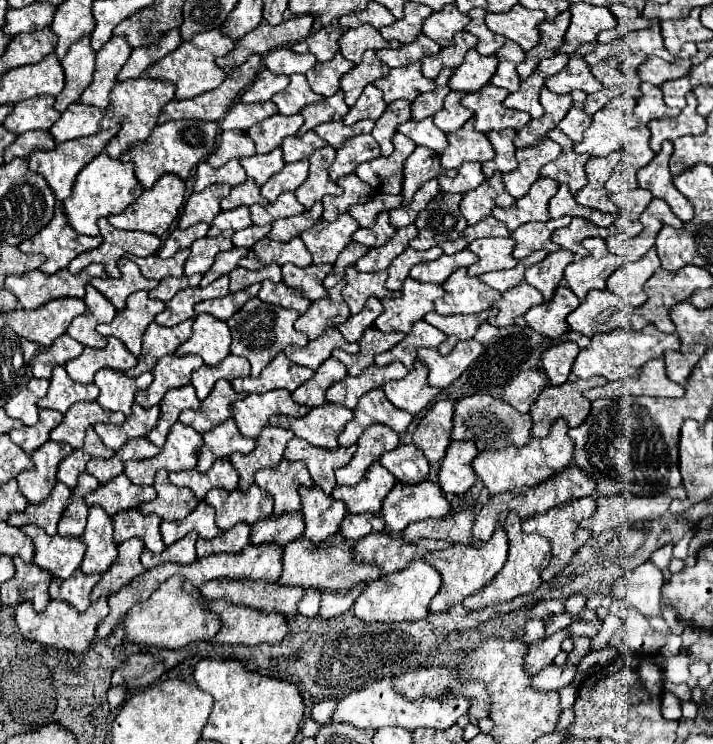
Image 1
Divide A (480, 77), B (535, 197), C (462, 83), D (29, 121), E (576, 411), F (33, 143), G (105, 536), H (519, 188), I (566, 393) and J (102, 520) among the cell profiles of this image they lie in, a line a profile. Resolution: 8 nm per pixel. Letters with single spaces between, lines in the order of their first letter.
A C
B
D
E I
F
G J
H

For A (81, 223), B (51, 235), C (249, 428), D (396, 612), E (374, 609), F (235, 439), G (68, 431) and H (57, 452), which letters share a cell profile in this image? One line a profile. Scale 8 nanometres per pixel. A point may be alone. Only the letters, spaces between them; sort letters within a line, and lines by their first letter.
A
B
C
D E
F
G
H

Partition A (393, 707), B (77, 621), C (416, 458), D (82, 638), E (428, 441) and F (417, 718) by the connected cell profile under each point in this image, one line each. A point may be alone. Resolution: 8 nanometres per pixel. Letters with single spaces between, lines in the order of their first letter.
A F
B D
C
E

